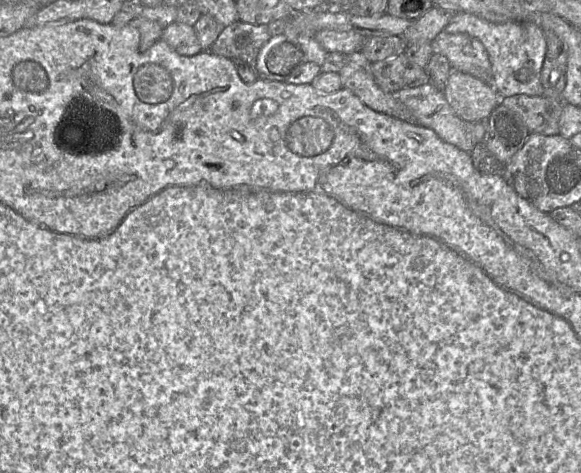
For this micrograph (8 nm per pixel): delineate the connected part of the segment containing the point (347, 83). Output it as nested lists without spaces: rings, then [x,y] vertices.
[[[361,52],[345,55],[345,64],[338,73],[342,88],[350,90],[369,108],[407,123],[413,122],[411,111],[377,85],[371,62]]]

